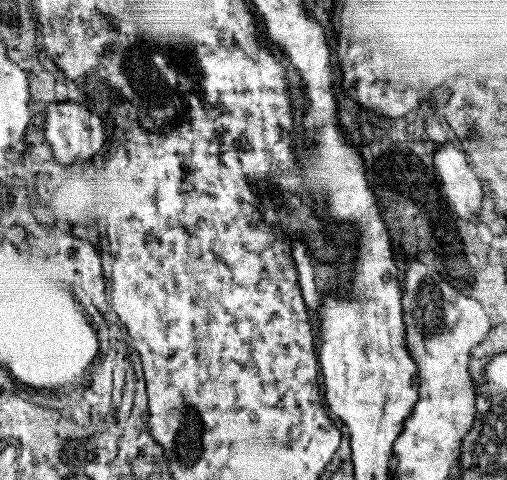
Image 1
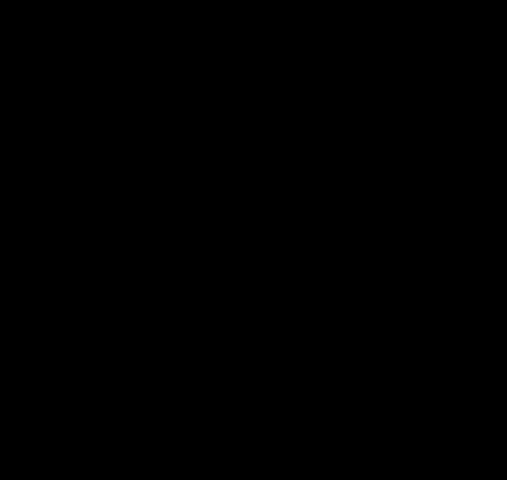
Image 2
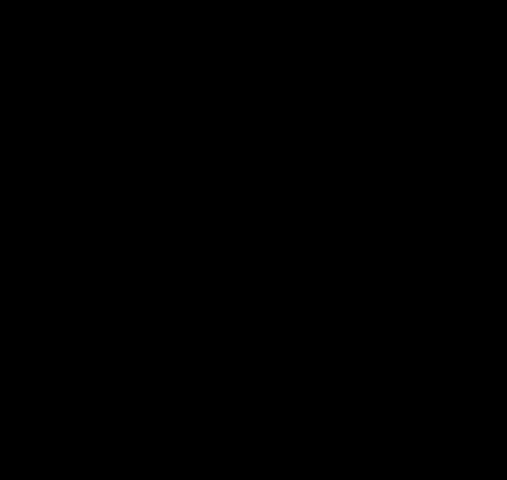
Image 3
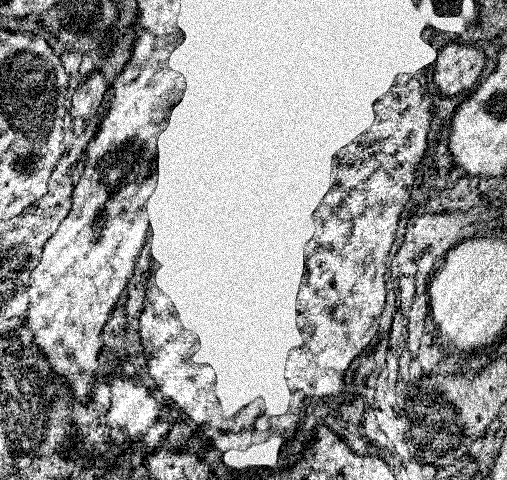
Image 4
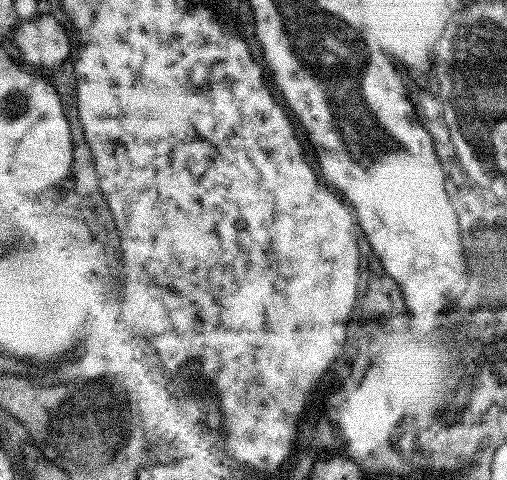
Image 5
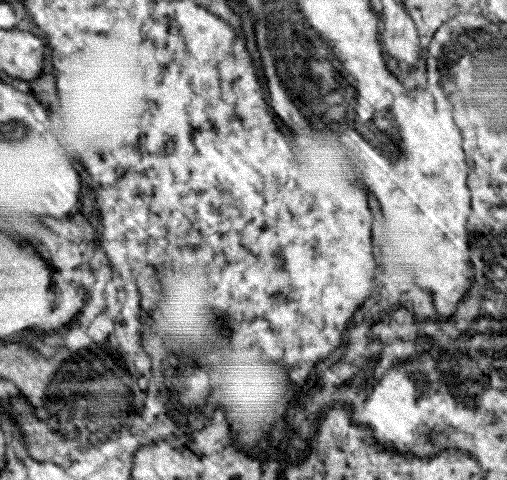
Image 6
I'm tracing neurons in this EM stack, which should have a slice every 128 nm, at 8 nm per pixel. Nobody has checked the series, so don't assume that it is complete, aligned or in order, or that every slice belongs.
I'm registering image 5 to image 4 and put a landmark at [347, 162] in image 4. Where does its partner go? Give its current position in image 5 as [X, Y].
[161, 153]

